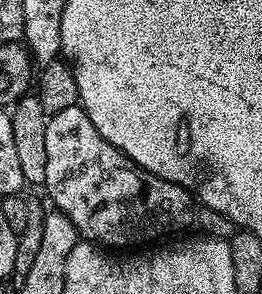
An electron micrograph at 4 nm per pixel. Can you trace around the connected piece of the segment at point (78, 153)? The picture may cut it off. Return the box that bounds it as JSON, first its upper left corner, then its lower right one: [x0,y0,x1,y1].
[43,103,198,250]

